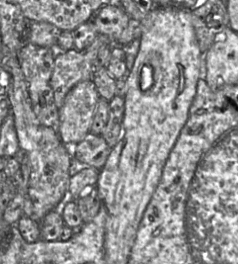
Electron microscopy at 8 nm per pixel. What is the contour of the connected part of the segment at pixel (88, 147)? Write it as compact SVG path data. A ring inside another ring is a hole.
M91 133L75 146L67 147L71 155L70 175L89 167L101 170L112 150L101 135Z

